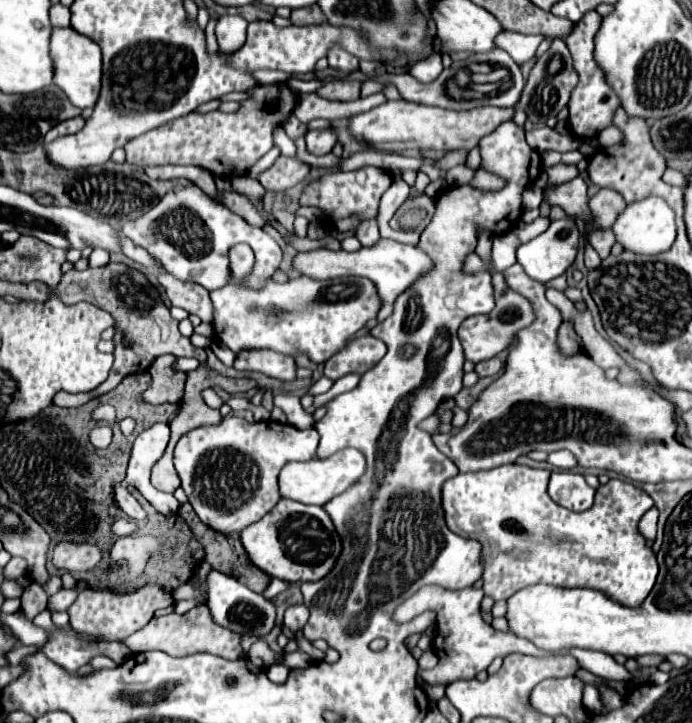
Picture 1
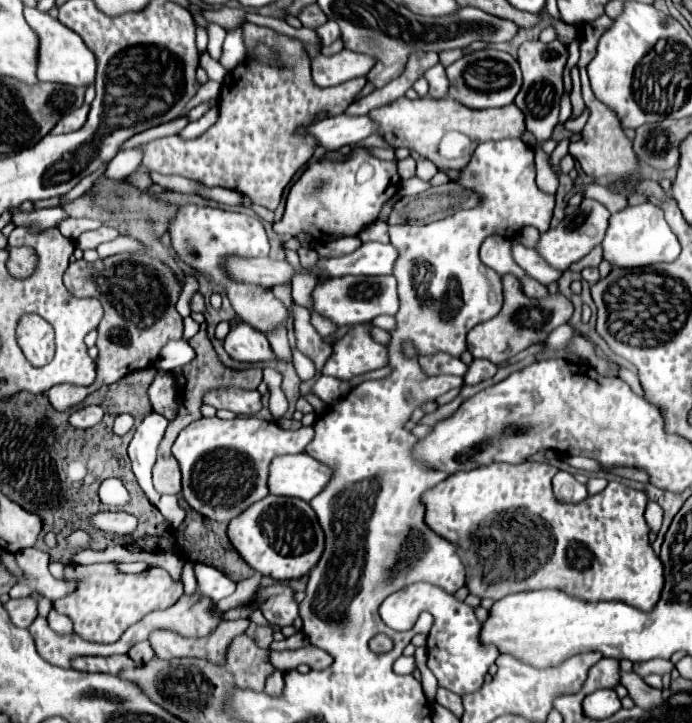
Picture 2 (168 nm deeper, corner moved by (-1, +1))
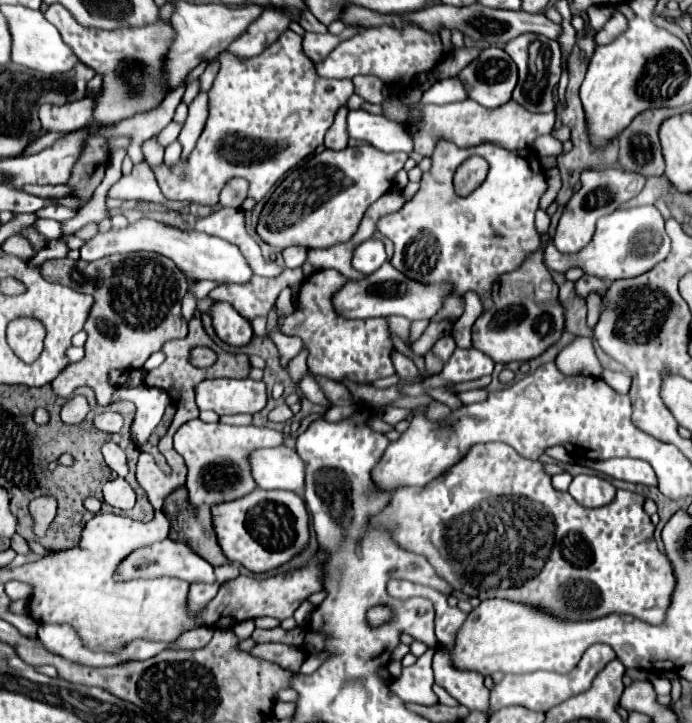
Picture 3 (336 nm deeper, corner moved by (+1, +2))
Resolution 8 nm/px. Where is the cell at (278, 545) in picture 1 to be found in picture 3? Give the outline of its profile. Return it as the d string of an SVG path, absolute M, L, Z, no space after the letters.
M258 488L252 494L238 498L236 502L212 506L212 516L218 534L218 544L224 550L226 558L242 564L250 572L262 574L276 570L308 548L308 512L304 500L298 494L286 490Z

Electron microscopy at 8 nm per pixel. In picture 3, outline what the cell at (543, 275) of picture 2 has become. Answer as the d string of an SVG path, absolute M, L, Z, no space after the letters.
M640 206L632 210L616 210L598 220L596 234L592 242L580 254L560 254L554 244L548 244L544 252L544 264L548 270L566 272L572 266L580 266L586 274L594 274L602 280L618 280L618 278L634 278L658 262L662 262L670 254L670 238L664 230L664 218L654 206Z

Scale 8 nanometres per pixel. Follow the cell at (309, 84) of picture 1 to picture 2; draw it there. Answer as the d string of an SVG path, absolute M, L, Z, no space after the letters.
M342 49L336 55L322 55L318 53L312 59L312 79L320 87L330 87L344 83L354 77L366 75L374 67L374 57L366 53L356 53L350 49Z

